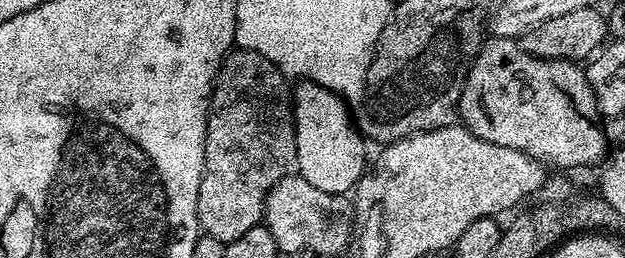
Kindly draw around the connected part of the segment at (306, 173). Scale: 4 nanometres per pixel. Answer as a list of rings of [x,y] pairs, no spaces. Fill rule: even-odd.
[[[300,80],[294,86],[294,121],[296,124],[296,160],[299,177],[322,192],[347,195],[360,181],[366,169],[365,139],[354,118],[344,107],[345,99],[316,82]]]

